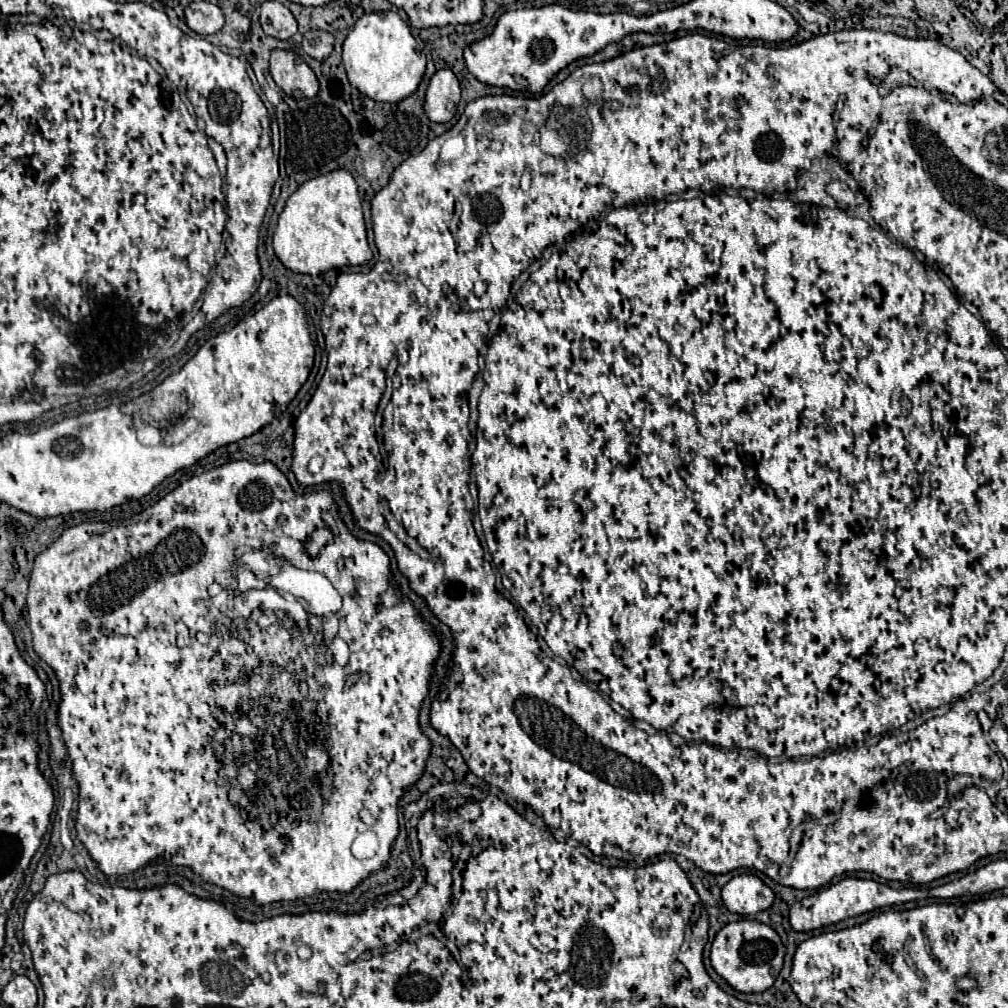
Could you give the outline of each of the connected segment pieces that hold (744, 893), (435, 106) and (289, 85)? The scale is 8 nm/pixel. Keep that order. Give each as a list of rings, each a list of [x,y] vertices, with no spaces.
[[[755,874],[733,876],[723,886],[723,904],[737,914],[757,914],[775,900],[773,890]]]
[[[437,70],[427,86],[425,94],[425,114],[433,122],[449,122],[453,118],[453,106],[457,106],[461,98],[461,88],[457,76],[449,70]]]
[[[273,50],[269,58],[269,72],[275,84],[293,98],[313,98],[319,82],[309,64],[291,50]]]

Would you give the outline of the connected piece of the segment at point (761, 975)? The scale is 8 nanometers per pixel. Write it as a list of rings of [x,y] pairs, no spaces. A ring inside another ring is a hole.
[[[737,920],[723,926],[711,944],[711,966],[739,992],[765,992],[777,980],[785,962],[785,944],[779,934],[757,920]]]

